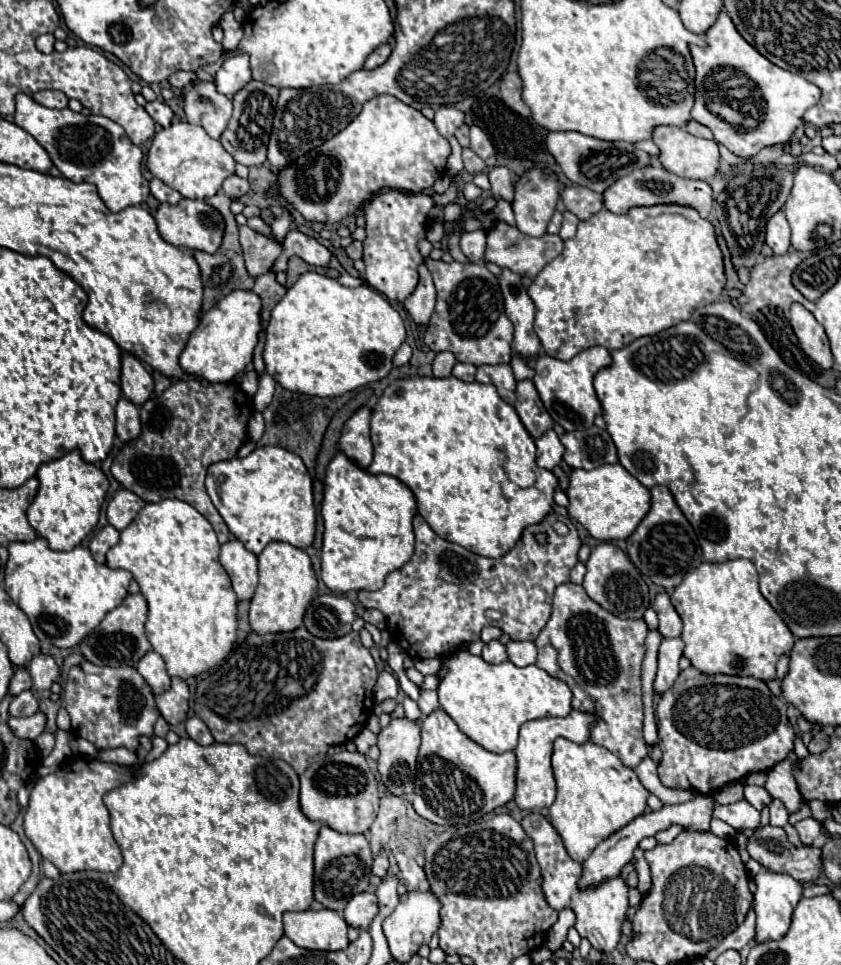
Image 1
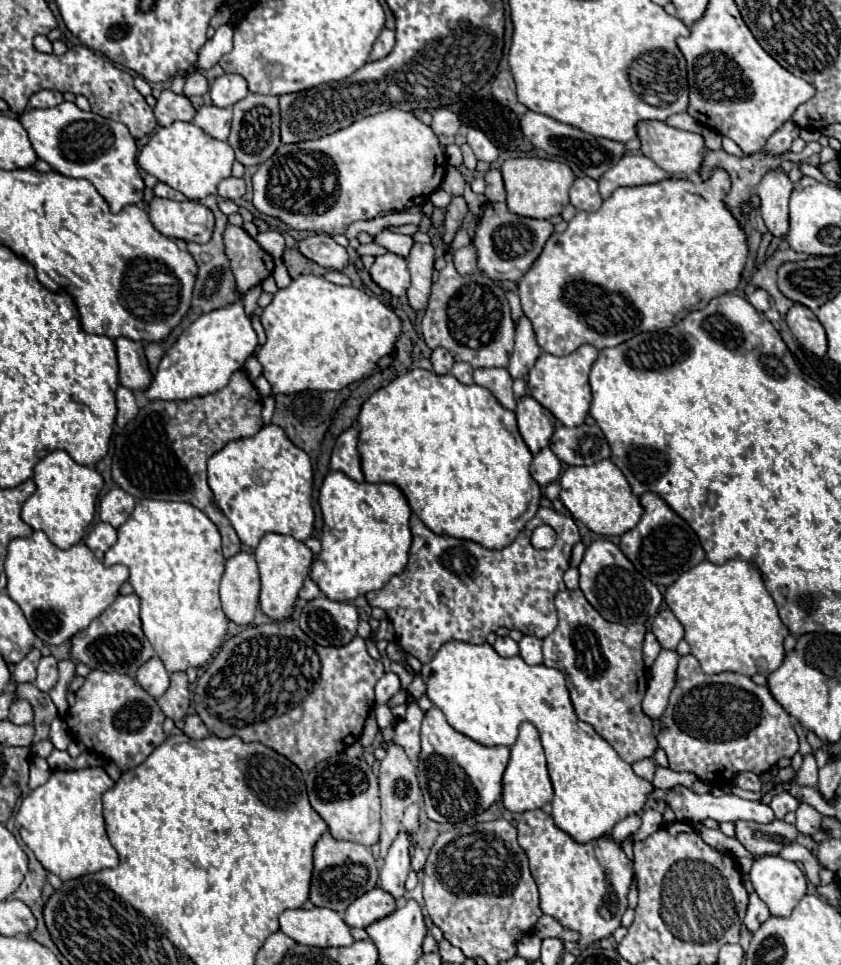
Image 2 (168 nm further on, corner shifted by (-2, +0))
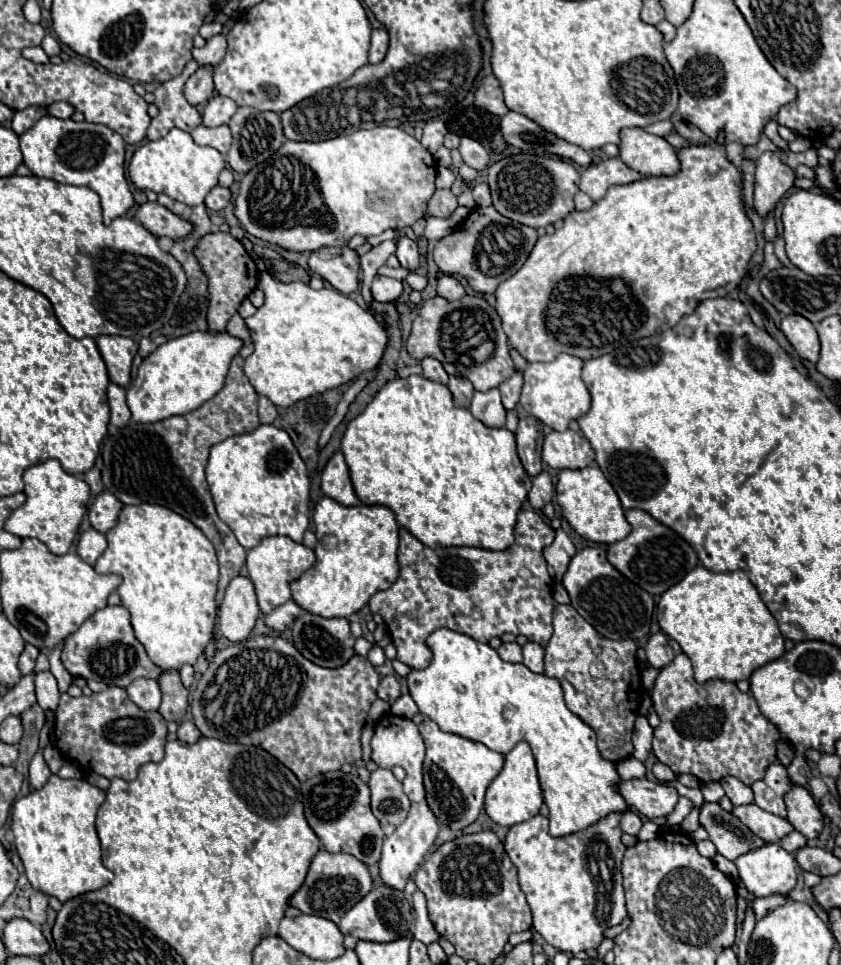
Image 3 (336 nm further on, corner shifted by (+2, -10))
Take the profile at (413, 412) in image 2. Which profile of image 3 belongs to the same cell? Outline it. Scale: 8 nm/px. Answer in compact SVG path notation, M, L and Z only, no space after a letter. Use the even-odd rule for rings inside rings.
M423 376L395 378L387 382L367 408L347 424L341 452L345 454L359 500L363 504L391 508L397 522L425 546L507 550L515 540L517 514L531 488L531 476L525 472L515 450L515 434L507 428L489 428L479 422L469 408L455 406L453 394L445 384Z

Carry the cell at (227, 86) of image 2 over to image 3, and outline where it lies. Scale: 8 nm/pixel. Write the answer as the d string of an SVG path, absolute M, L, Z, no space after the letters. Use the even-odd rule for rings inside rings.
M213 96L207 106L203 108L203 124L205 126L221 126L231 120L231 116L237 112L237 102L231 102L231 98Z

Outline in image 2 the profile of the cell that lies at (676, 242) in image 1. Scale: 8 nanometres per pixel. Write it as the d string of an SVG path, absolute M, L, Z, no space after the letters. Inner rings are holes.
M715 168L713 174L701 182L691 182L687 178L665 178L665 180L653 182L653 184L619 186L607 200L603 200L603 204L597 212L581 210L573 216L573 220L569 220L565 232L551 234L551 238L547 240L539 258L531 264L531 268L517 282L517 294L521 300L523 314L531 320L531 326L533 326L533 332L535 332L535 338L537 338L537 344L541 346L541 350L555 354L555 356L567 356L583 344L591 344L597 350L603 350L609 346L619 346L621 342L629 340L631 336L637 336L639 332L655 332L655 330L669 328L671 324L677 324L685 316L685 312L691 312L693 308L695 310L705 308L707 302L713 300L715 296L735 290L741 282L741 272L743 272L743 266L747 260L749 244L747 244L745 228L741 226L741 222L731 214L731 210L723 202L723 198L727 196L729 190L731 190L731 178L721 168Z

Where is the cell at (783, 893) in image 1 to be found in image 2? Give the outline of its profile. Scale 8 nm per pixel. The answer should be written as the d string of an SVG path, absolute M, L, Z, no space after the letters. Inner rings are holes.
M777 854L757 858L751 866L749 878L759 898L771 908L773 916L789 916L807 892L805 874L795 862Z

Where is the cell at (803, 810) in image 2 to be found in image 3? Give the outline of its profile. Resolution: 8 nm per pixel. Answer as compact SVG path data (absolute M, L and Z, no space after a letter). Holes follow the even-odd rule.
M793 786L787 792L785 804L787 804L787 820L805 838L815 838L823 830L823 814L819 812L807 788Z

